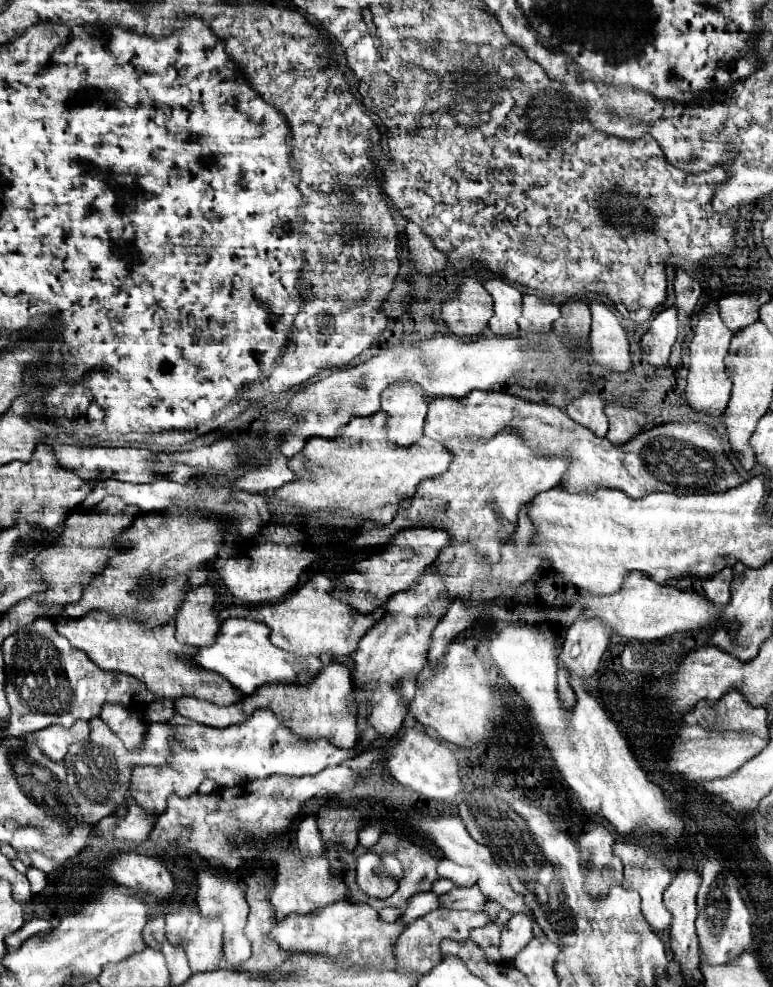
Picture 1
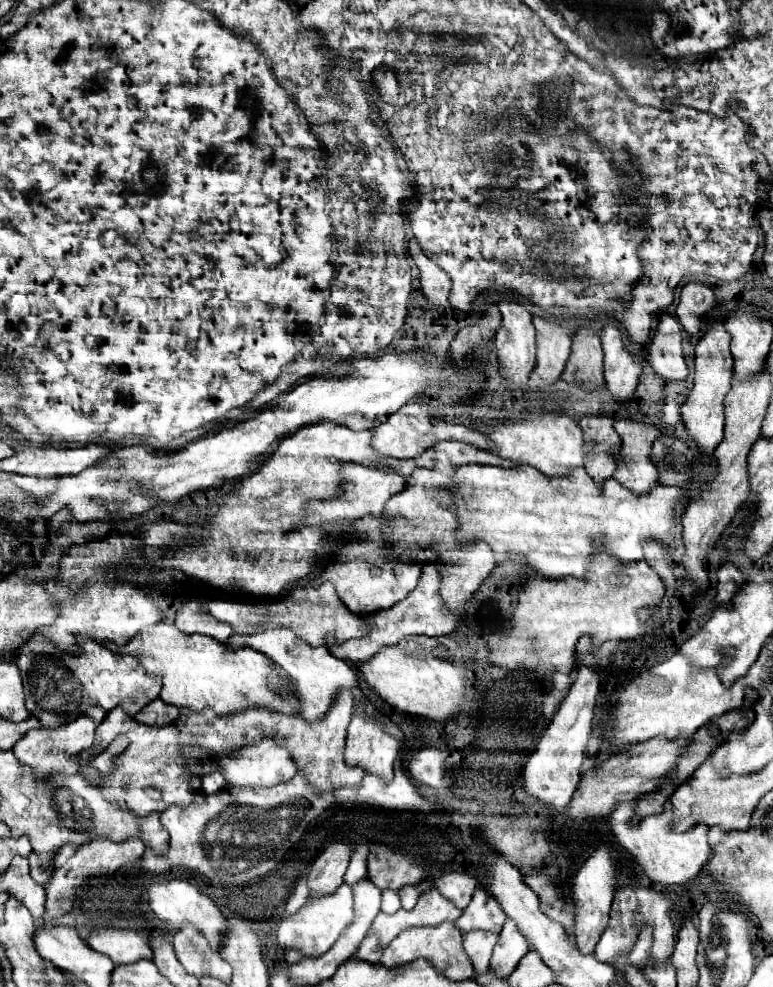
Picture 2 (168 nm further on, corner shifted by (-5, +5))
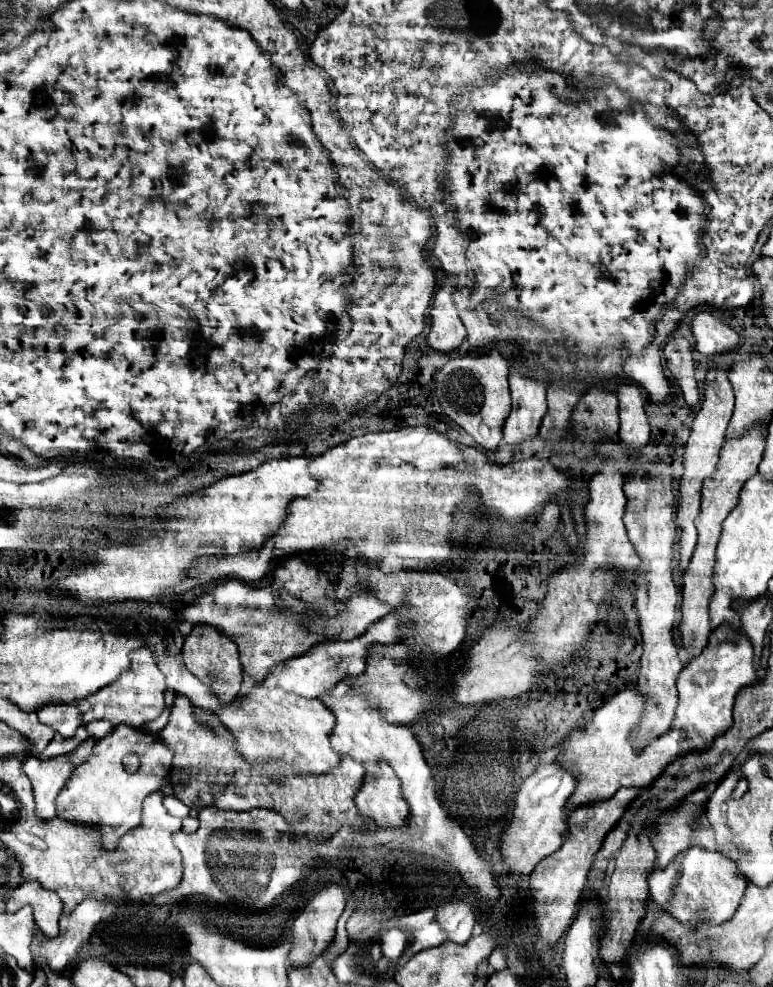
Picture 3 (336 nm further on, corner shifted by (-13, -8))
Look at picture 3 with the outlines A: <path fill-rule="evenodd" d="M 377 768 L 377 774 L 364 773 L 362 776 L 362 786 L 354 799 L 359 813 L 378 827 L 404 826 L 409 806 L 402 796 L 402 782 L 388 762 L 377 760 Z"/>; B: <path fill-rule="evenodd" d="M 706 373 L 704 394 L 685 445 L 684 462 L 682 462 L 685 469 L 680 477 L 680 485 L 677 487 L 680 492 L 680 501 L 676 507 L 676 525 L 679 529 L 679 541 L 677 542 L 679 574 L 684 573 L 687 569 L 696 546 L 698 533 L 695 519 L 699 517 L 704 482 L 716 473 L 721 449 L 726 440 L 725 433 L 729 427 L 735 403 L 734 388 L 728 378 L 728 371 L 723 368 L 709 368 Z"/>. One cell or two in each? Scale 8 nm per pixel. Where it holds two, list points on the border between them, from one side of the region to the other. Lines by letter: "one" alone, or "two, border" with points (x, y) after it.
A: one
B: one

